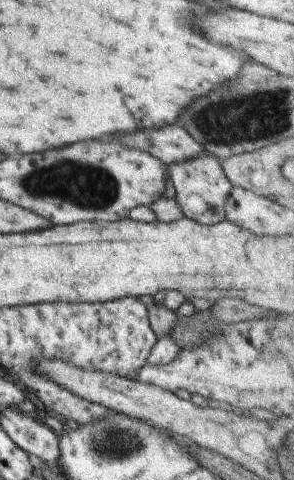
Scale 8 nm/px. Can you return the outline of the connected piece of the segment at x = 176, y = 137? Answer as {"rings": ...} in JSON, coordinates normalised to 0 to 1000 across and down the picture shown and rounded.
{"rings":[[[609,258],[514,273],[466,273],[452,281],[405,281],[412,298],[432,298],[432,306],[459,306],[473,315],[510,319],[527,331],[541,331],[565,346],[595,335],[636,335],[650,327],[684,323],[690,306],[650,290]]]}

